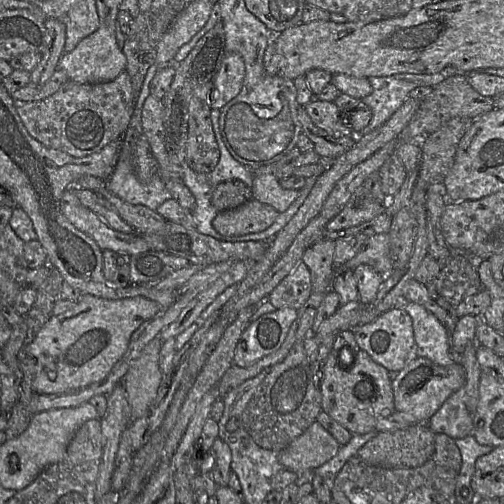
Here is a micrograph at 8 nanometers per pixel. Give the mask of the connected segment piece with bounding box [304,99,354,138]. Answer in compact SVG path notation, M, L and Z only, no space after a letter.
M313 99L305 107L312 122L333 138L341 138L354 134L341 121L341 111L334 102Z

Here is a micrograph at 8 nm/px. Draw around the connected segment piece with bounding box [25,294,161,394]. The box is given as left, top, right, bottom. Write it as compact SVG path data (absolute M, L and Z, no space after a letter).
M81 294L73 308L52 316L25 347L35 362L33 391L60 394L103 380L125 355L131 335L160 310L157 302L144 297L111 300Z

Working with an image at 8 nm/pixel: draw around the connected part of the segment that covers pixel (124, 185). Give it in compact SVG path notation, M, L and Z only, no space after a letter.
M134 109L128 128L122 136L122 147L118 162L113 173L107 179L107 188L127 203L143 205L155 211L163 202L171 199L172 196L159 176L159 169L157 175L148 183L141 182L136 176L133 166L133 152L135 142L140 136L144 136L141 125L141 109Z

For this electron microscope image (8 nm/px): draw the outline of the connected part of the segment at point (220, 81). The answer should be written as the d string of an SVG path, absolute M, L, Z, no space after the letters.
M226 51L220 70L213 80L210 109L221 110L240 93L245 72L243 58L237 53L227 53Z

